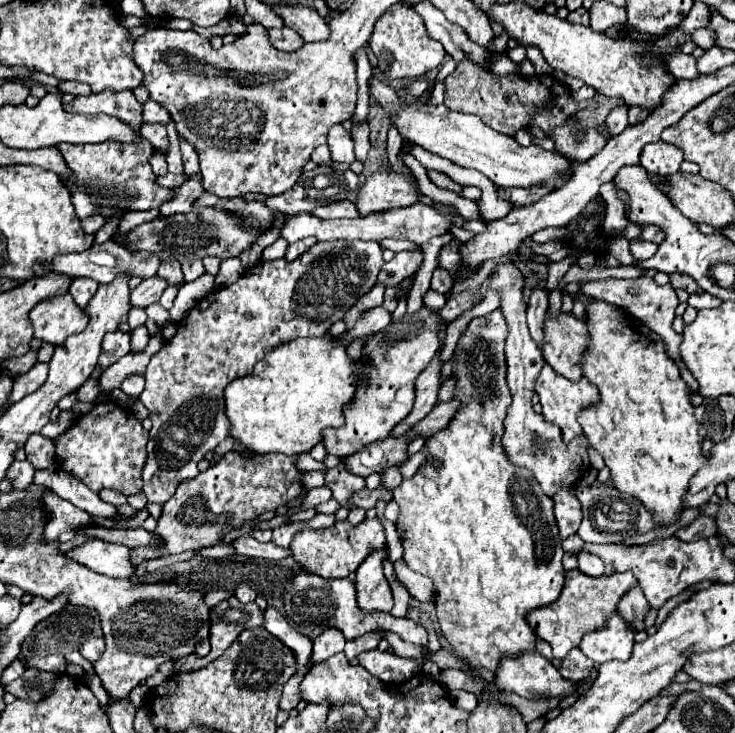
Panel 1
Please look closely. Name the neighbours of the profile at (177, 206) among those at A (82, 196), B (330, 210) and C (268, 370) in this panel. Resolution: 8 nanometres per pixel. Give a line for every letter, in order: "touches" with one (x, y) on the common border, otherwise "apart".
A: touches (169, 199)
B: apart
C: apart

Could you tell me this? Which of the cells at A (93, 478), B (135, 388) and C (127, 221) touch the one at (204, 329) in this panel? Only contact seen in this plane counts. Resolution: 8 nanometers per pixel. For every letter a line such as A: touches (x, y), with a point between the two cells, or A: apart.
A: touches (145, 461)
B: touches (144, 386)
C: apart

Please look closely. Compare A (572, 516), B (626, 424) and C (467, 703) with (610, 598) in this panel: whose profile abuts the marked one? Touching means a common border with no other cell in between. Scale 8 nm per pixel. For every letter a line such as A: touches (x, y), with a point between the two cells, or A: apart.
A: apart
B: apart
C: apart

